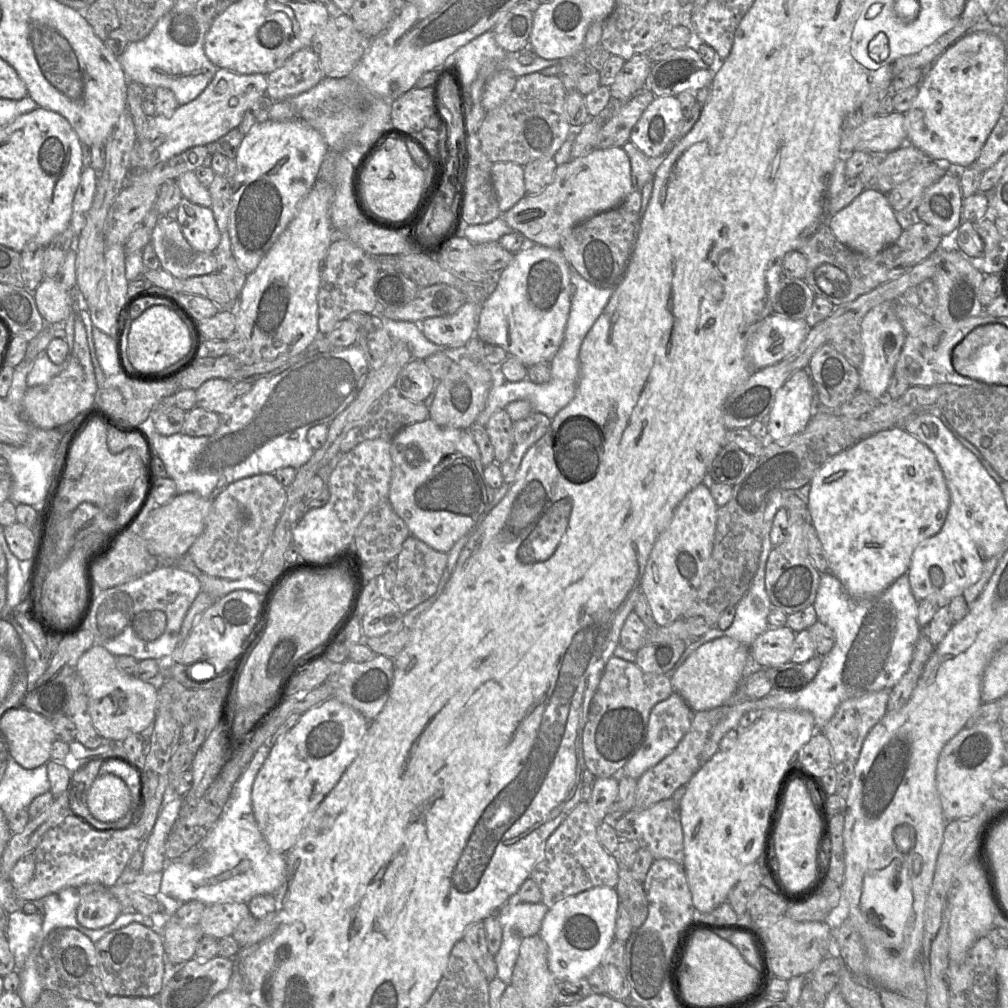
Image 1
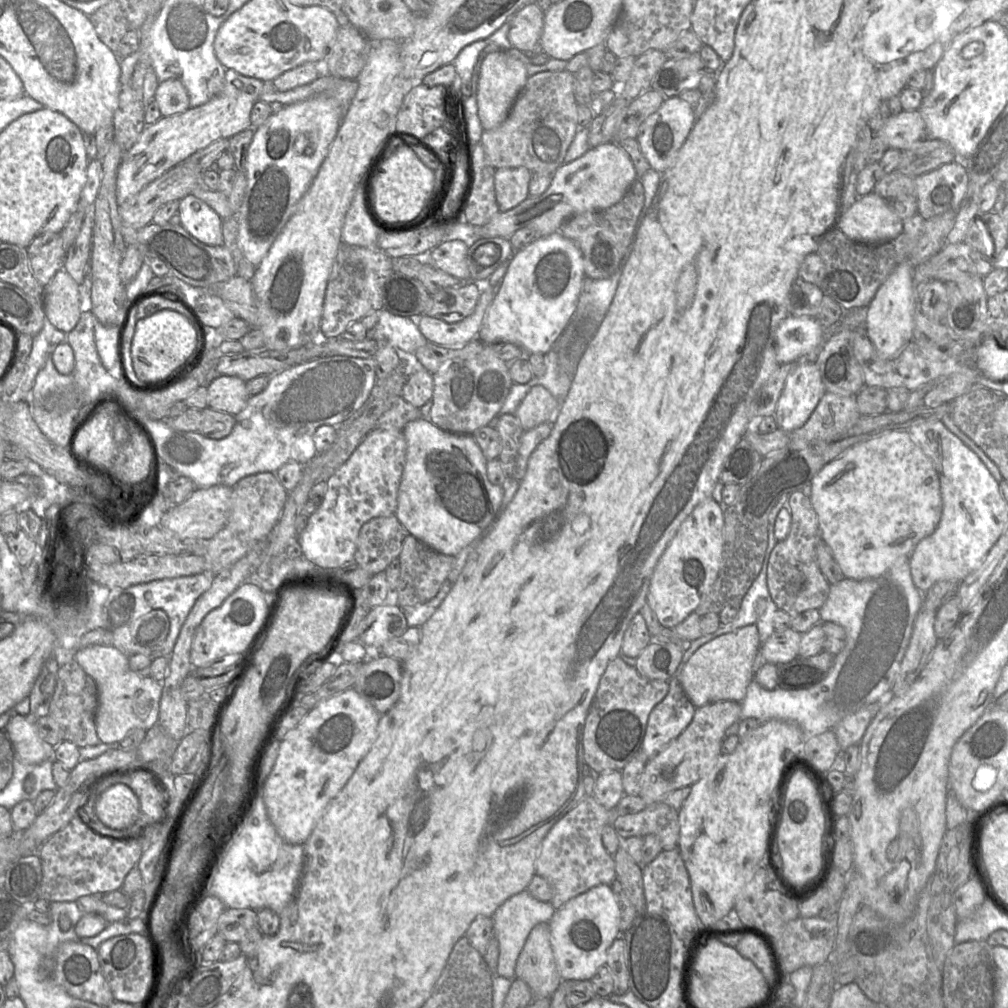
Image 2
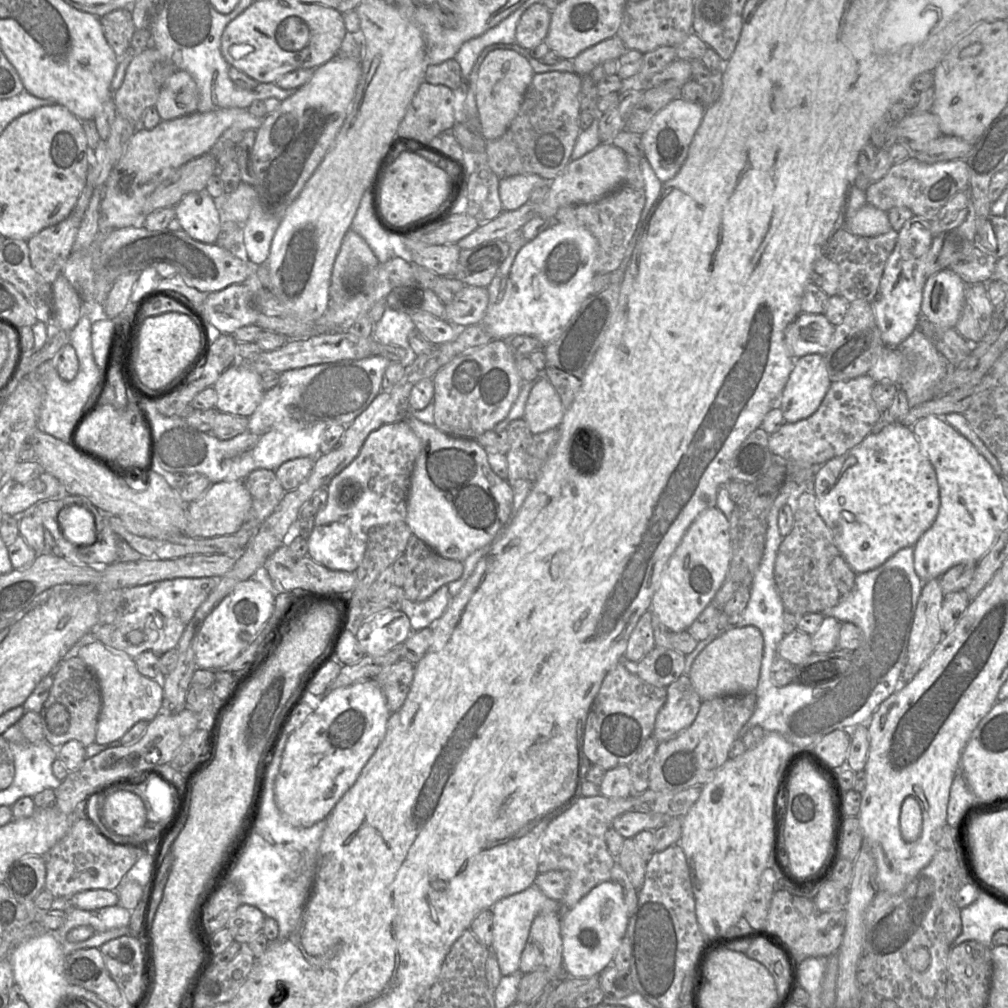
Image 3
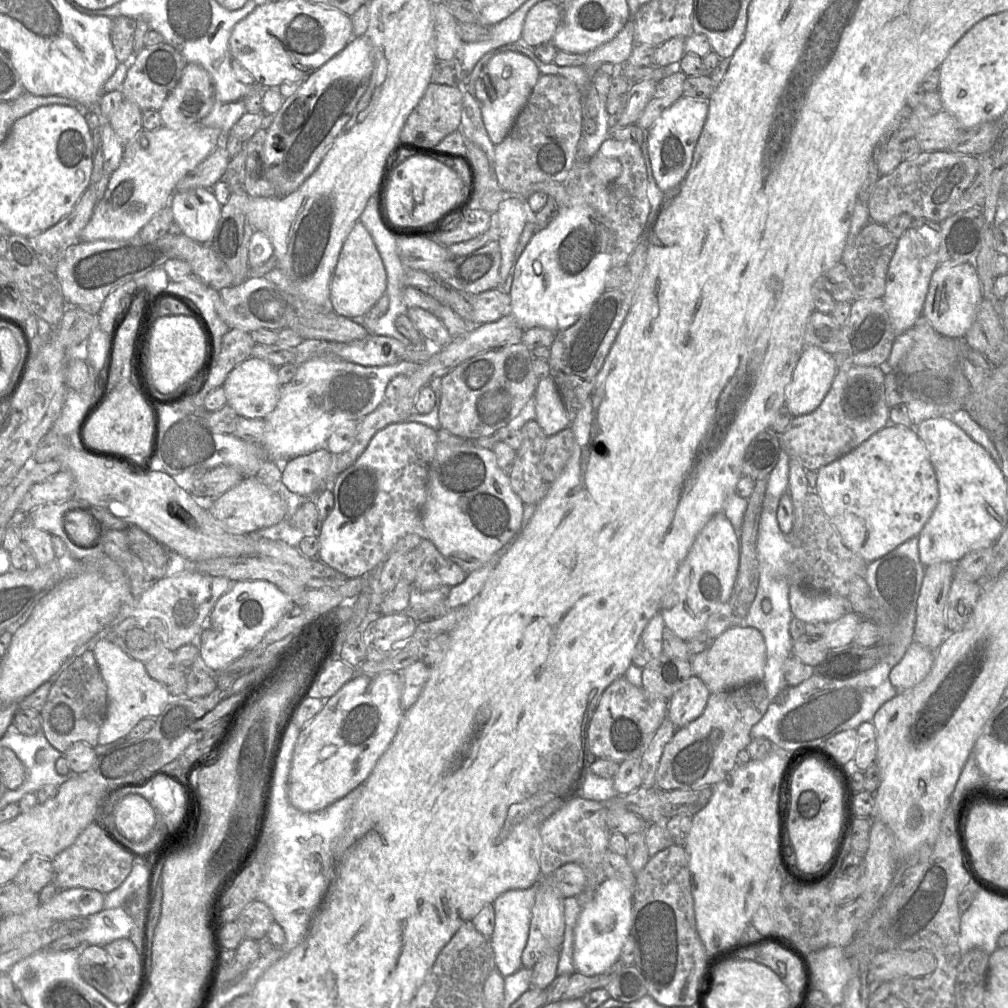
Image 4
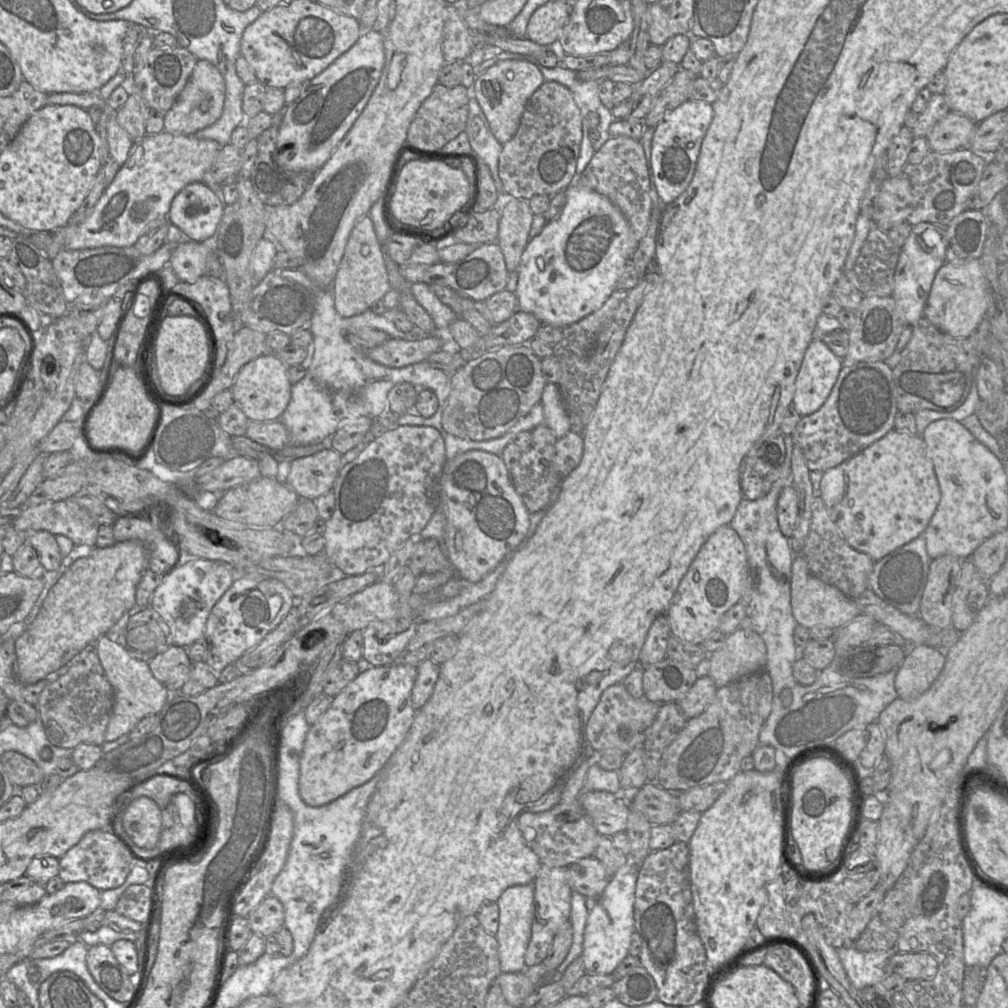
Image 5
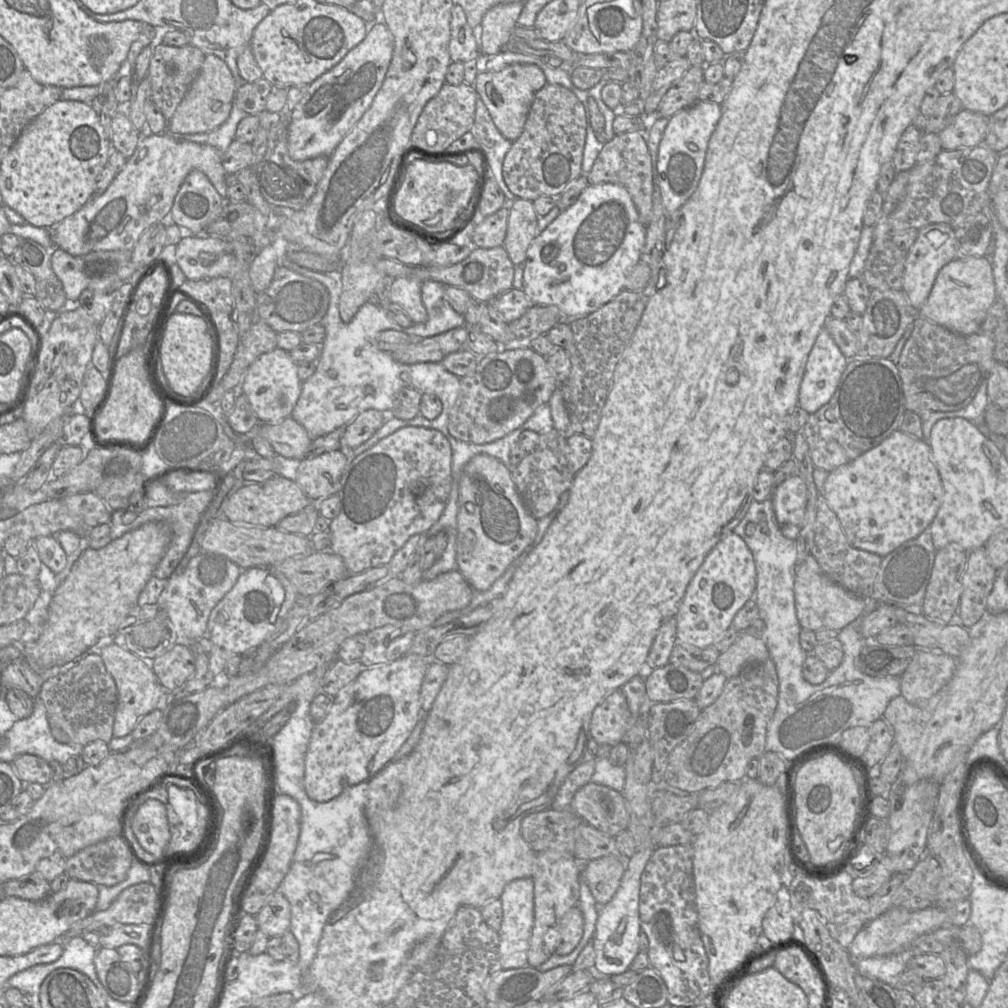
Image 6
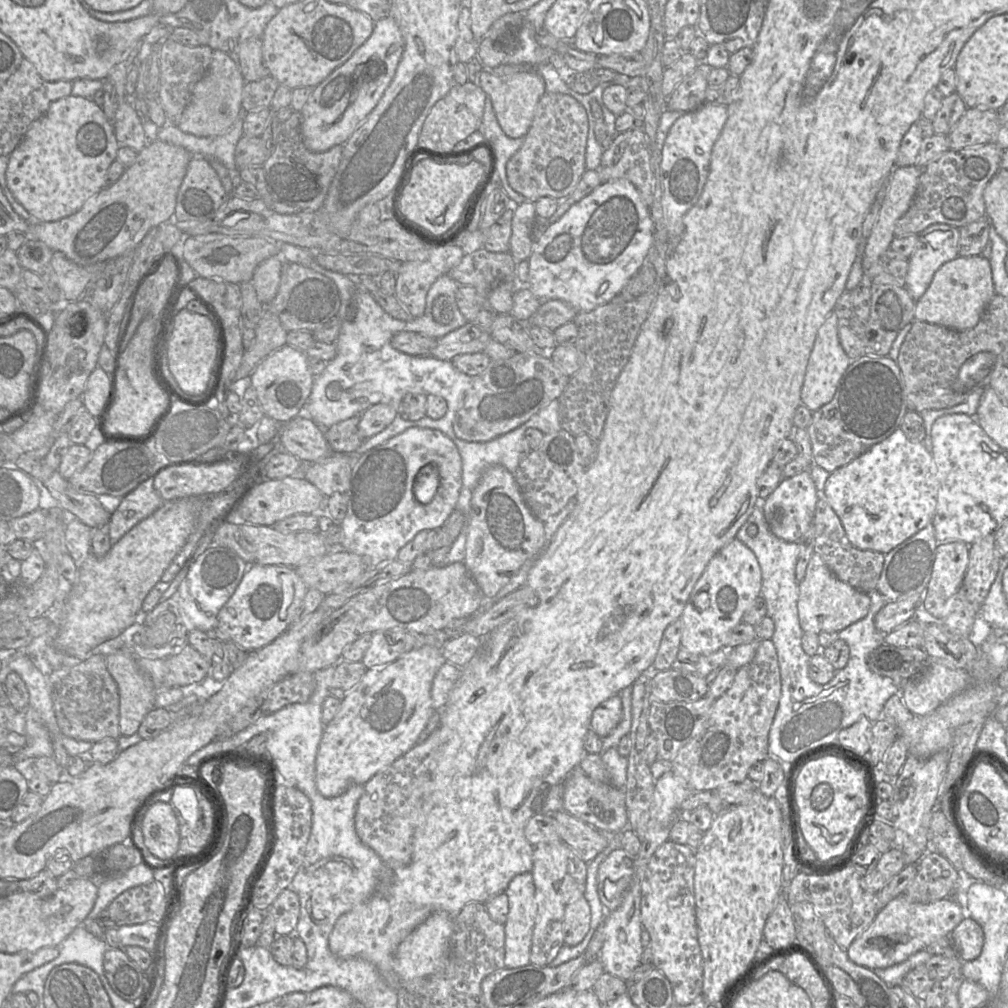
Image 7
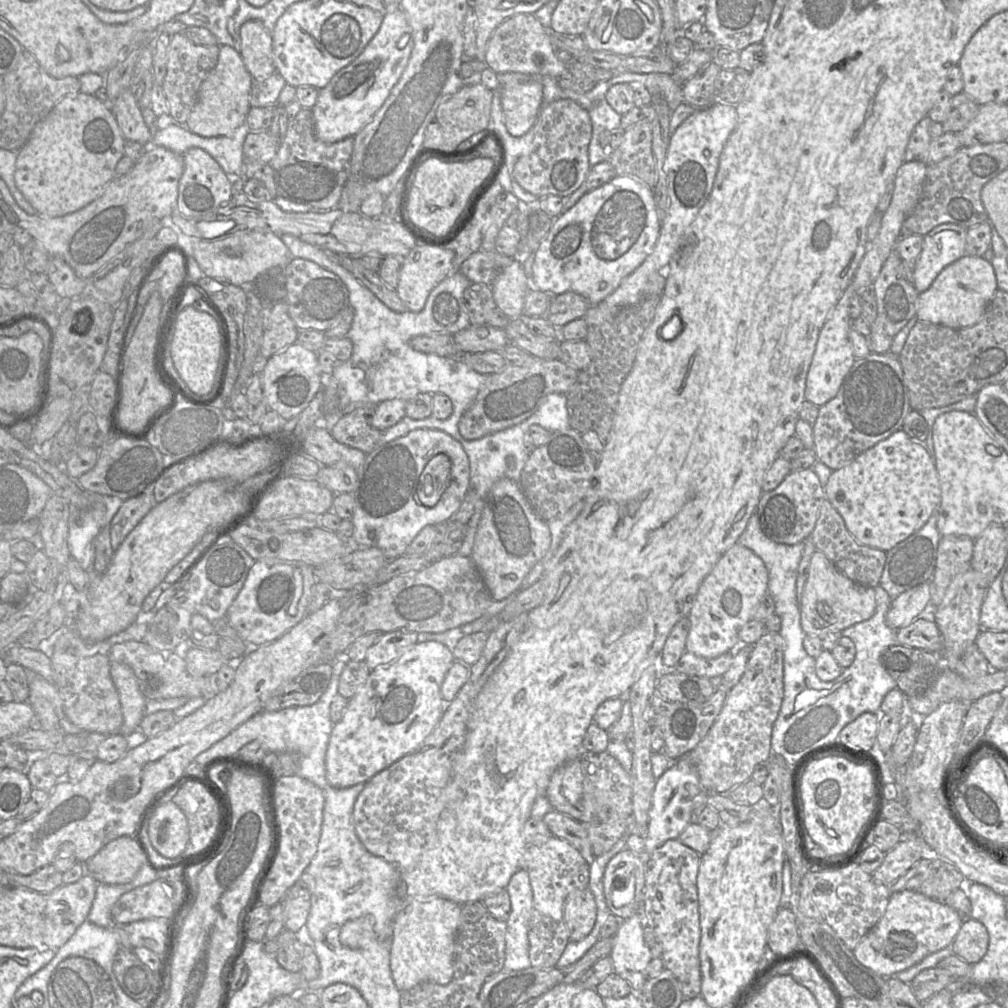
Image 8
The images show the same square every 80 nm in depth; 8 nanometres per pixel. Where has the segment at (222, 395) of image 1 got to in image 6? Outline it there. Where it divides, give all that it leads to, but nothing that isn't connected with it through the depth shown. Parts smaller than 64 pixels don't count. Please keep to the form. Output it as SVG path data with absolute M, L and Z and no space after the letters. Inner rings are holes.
M277 347L257 358L246 371L238 392L247 397L260 423L276 424L291 416L303 383L298 376L297 367L298 363L289 352Z

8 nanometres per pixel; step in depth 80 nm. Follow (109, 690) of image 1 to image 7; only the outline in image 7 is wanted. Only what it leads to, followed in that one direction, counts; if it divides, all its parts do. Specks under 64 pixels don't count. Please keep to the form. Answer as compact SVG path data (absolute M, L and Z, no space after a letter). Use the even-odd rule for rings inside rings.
M118 651L108 654L106 656L106 667L118 688L120 734L122 736L133 735L137 733L146 714L154 708L155 688L128 653Z

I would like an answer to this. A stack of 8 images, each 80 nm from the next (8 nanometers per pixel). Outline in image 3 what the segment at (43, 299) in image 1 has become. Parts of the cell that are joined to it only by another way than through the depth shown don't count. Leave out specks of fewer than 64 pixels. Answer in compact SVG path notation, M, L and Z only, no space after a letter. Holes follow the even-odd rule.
M59 274L51 284L52 322L60 329L71 331L83 314L83 304L68 280Z

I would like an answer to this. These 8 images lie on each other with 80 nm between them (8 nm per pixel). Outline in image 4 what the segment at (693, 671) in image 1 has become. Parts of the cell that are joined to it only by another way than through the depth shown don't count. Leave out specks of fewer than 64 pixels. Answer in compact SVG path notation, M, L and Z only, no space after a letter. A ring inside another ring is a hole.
M730 627L712 641L707 651L704 667L698 677L710 694L763 681L766 646L762 634L757 629Z

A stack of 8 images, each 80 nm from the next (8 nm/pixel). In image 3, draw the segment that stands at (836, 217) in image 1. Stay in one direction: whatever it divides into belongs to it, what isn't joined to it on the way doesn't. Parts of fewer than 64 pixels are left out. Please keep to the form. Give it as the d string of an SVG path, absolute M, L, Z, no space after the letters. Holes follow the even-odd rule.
M868 203L846 221L845 228L852 234L865 237L882 235L892 230L887 212Z

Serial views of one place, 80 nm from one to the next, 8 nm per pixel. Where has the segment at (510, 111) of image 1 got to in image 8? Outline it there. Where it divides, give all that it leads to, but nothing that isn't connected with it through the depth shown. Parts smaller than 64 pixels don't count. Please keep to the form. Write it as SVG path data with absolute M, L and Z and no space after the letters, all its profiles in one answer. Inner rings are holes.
M571 99L543 104L533 126L534 138L528 152L522 154L513 168L513 177L526 191L541 198L548 195L565 197L585 181L591 168L588 148L592 123L588 112Z

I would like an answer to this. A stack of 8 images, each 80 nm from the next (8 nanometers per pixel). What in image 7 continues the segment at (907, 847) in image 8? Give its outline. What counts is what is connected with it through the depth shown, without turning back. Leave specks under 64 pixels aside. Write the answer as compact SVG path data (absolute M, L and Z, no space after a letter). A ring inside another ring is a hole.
M892 847L881 855L878 864L869 874L861 877L860 884L865 891L877 894L906 866L903 852Z

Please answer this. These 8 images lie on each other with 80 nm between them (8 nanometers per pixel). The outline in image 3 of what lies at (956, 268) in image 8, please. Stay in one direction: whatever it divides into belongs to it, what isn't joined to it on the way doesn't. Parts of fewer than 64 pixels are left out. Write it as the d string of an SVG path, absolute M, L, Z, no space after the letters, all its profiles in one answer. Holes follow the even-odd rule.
M949 268L928 277L922 294L922 317L941 328L955 328L967 283Z

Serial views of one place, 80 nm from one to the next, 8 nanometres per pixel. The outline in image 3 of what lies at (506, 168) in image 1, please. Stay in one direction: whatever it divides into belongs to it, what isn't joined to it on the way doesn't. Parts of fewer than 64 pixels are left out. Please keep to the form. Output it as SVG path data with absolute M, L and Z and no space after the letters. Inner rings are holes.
M515 175L499 180L499 196L504 211L513 211L530 201L531 192L542 186L549 186L553 180L537 175Z

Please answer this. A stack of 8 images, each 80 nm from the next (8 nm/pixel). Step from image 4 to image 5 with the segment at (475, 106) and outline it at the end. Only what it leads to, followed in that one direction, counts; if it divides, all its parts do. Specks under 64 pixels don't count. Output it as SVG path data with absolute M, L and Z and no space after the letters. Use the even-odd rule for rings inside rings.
M472 95L469 100L465 132L472 148L472 151L468 153L475 153L480 162L484 162L488 166L499 195L498 204L505 206L513 199L513 196L505 191L498 173L499 156L503 145L494 137L481 106Z

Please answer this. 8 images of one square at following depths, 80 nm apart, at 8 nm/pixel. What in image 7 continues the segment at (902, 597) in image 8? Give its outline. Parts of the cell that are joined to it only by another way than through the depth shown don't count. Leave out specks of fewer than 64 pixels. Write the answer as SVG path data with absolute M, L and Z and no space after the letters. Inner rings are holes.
M912 595L908 598L887 602L875 616L875 627L883 633L889 634L900 626L915 620L917 607L922 603L923 595Z

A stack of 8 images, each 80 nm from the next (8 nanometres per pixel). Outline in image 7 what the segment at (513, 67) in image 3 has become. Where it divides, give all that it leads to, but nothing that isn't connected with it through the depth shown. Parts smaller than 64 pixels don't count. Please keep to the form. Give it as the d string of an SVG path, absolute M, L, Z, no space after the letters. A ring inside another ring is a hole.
M485 70L478 76L478 85L490 98L504 133L510 138L525 137L533 122L537 104L546 93L543 77L533 72L518 72L498 77Z

